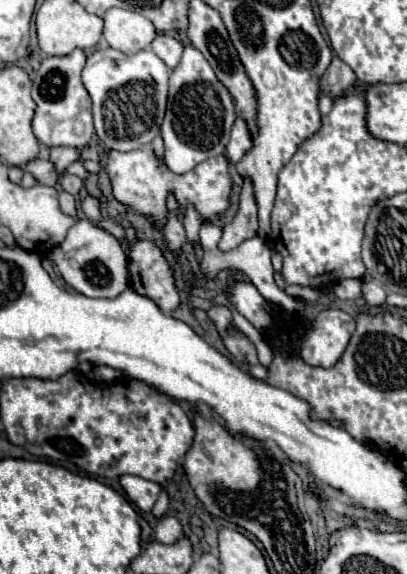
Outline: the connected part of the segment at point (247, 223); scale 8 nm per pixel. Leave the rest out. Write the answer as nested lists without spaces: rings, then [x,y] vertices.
[[[244,175],[242,181],[244,183],[242,183],[242,191],[240,191],[238,213],[236,213],[234,221],[224,227],[222,239],[218,243],[220,251],[234,249],[244,239],[254,237],[256,229],[258,229],[258,203],[254,199],[254,183],[252,183],[252,179],[248,175]]]

